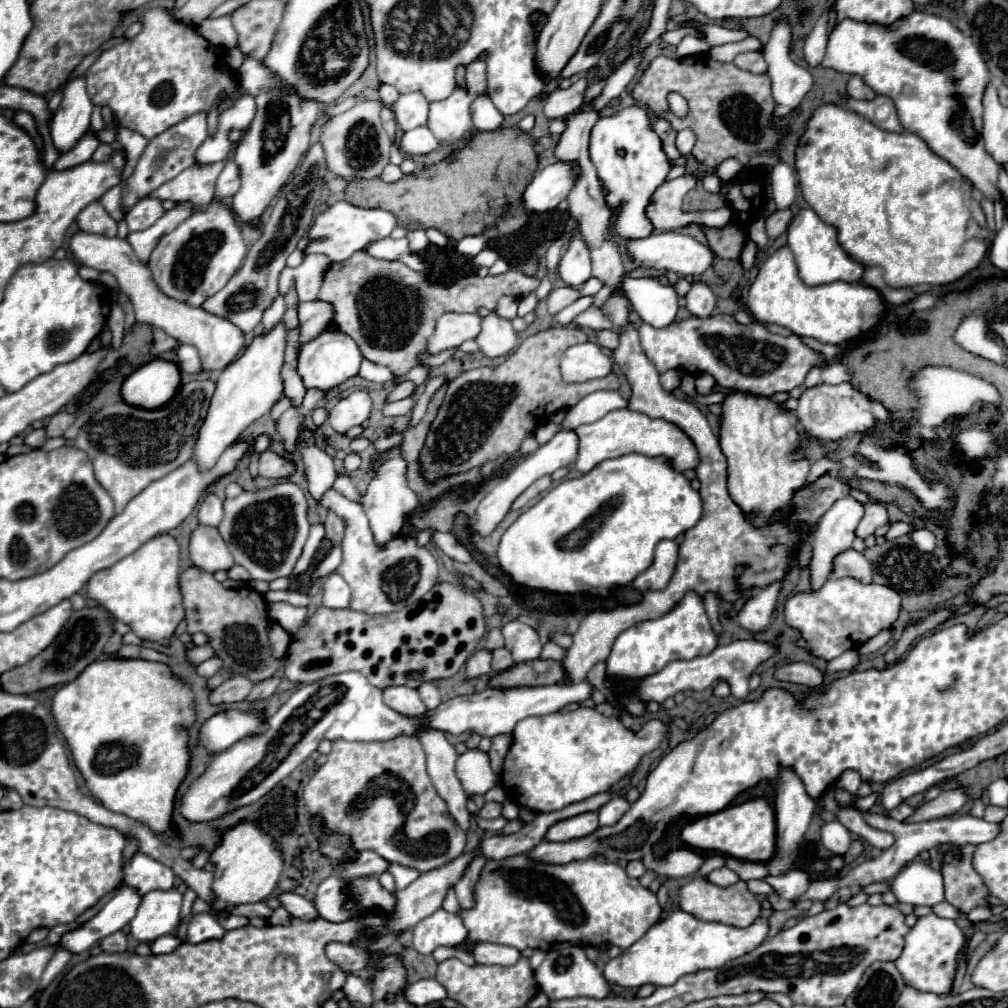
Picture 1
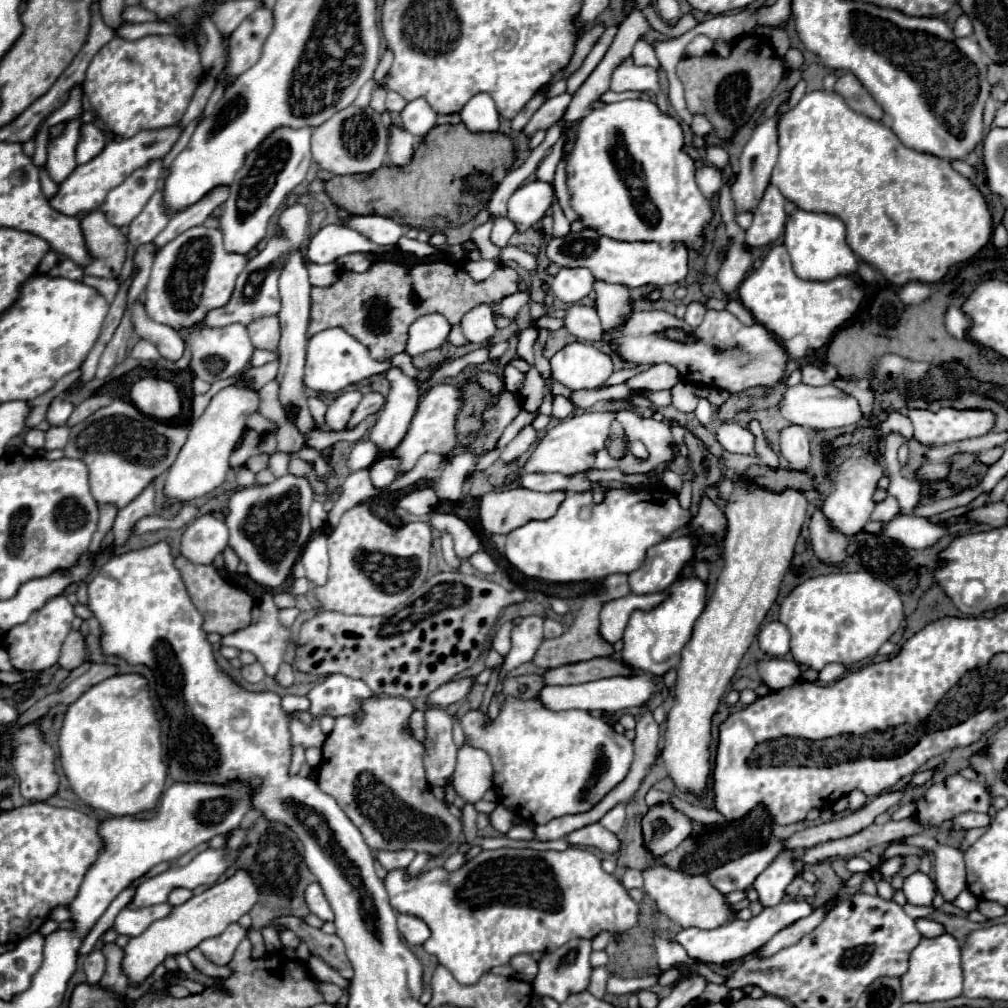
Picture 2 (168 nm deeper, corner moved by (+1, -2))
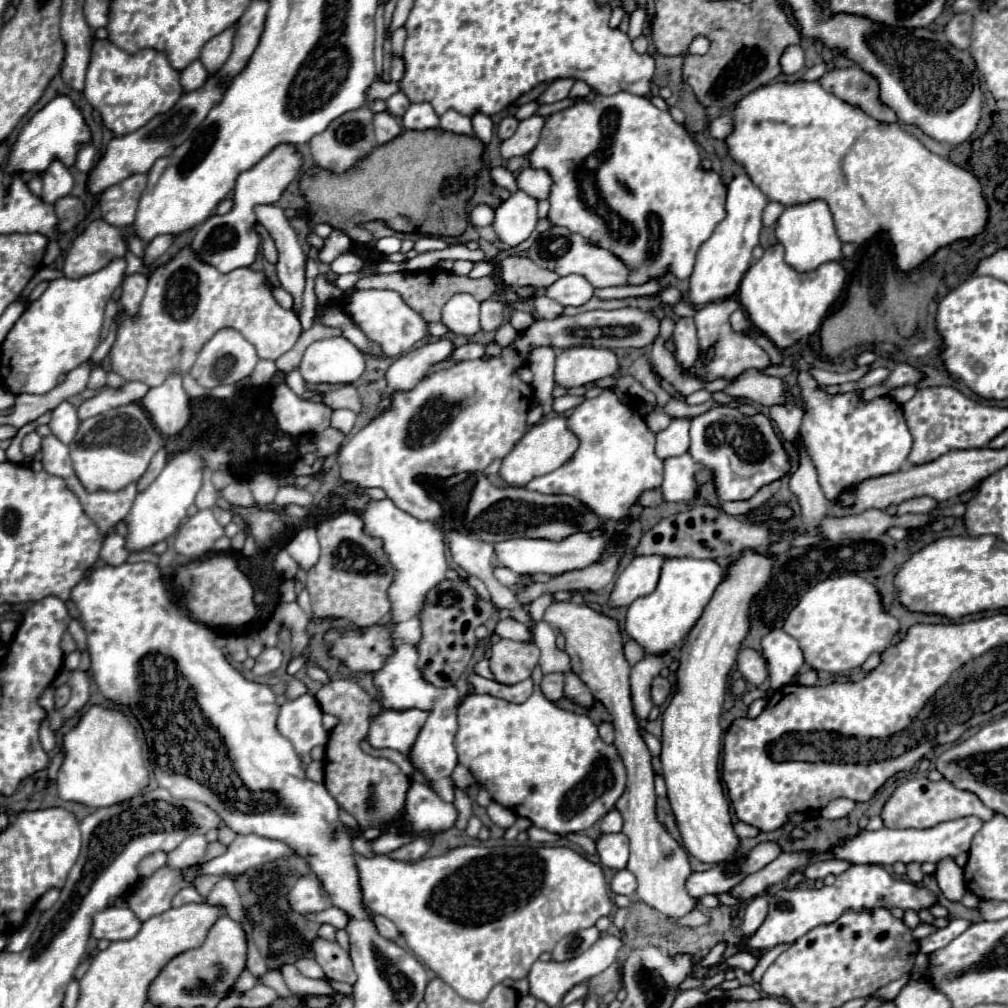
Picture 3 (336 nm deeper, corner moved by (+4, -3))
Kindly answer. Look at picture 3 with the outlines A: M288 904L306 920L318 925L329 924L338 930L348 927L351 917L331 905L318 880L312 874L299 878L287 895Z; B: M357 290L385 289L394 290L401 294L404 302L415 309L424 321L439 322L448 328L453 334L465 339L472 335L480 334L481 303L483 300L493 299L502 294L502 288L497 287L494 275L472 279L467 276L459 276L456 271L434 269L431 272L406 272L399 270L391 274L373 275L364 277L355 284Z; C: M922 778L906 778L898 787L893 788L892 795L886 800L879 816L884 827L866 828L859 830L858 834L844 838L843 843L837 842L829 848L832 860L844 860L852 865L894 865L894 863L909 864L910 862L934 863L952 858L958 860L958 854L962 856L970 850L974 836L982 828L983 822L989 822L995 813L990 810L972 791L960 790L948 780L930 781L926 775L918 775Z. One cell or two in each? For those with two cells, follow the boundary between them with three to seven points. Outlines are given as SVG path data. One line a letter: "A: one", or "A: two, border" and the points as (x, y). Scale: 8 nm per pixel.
A: two, border (331, 905), (318, 912), (307, 912), (301, 915)
B: two, border (481, 302), (469, 293), (454, 293), (441, 307), (441, 320)
C: two, border (983, 821), (975, 815), (965, 815), (925, 828), (884, 827)

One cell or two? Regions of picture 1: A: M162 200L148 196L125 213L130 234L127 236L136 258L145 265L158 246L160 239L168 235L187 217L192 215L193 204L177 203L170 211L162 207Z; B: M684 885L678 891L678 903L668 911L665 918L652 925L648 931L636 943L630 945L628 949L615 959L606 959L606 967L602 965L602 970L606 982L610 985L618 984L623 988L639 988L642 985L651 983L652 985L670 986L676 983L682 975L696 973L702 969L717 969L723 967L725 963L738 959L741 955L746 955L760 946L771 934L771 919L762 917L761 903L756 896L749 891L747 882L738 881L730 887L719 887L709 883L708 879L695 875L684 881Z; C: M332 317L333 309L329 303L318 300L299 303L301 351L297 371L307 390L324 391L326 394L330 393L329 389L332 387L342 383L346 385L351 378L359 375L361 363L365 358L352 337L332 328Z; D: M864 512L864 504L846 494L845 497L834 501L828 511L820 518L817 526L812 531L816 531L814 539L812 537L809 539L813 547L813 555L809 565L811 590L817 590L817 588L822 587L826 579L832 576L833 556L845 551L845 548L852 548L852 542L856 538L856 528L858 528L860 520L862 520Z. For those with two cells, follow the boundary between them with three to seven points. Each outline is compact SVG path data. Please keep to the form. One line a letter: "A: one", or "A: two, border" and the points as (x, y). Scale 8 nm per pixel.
A: two, border (167, 210), (150, 226), (130, 232)
B: two, border (675, 907), (701, 920), (721, 922), (733, 926), (746, 926), (760, 916)
C: two, border (331, 328), (328, 327), (322, 330), (301, 346)
D: one

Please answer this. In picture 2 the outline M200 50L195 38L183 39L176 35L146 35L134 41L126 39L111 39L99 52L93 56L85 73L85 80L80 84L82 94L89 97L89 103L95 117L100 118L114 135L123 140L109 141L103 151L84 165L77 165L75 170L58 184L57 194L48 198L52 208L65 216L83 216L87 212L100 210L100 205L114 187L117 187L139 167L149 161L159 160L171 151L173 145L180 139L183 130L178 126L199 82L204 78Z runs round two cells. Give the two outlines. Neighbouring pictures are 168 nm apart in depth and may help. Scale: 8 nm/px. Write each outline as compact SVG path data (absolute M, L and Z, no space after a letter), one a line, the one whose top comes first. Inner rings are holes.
M146 35L134 41L111 39L93 56L80 84L82 94L89 97L95 117L100 118L114 135L128 139L141 131L163 129L178 125L187 111L199 82L204 78L200 50L195 38L183 39L176 35Z
M178 125L167 126L163 129L141 131L135 137L123 138L120 141L109 141L103 151L84 165L77 165L75 170L58 184L57 194L48 198L52 208L65 216L83 216L87 212L100 210L100 205L114 187L117 187L139 167L147 165L149 161L159 160L171 151L173 145L180 139L183 130Z

